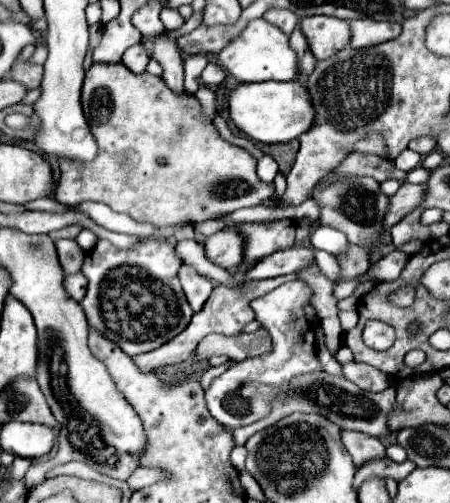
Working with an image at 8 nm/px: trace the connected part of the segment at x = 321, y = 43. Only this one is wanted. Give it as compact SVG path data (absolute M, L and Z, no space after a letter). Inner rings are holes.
M302 17L300 29L310 41L310 49L316 59L330 59L334 53L342 51L350 43L350 23L338 17Z

